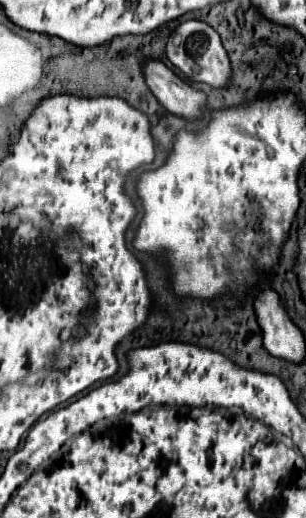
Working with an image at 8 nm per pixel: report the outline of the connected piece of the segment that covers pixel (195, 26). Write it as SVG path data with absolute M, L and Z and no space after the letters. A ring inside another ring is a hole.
M185 21L175 29L175 35L169 37L167 41L167 57L169 61L183 71L191 81L201 81L207 83L215 89L229 89L231 83L231 61L227 57L227 51L221 45L219 35L203 21Z

